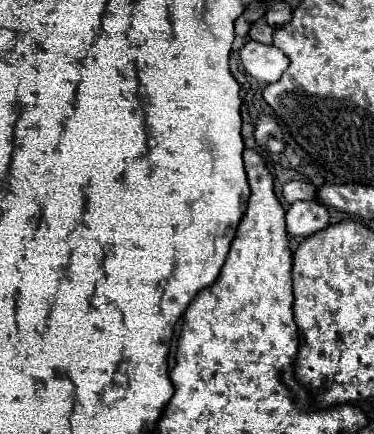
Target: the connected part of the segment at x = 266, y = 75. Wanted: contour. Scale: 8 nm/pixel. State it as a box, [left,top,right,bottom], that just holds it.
[240,40,288,82]

